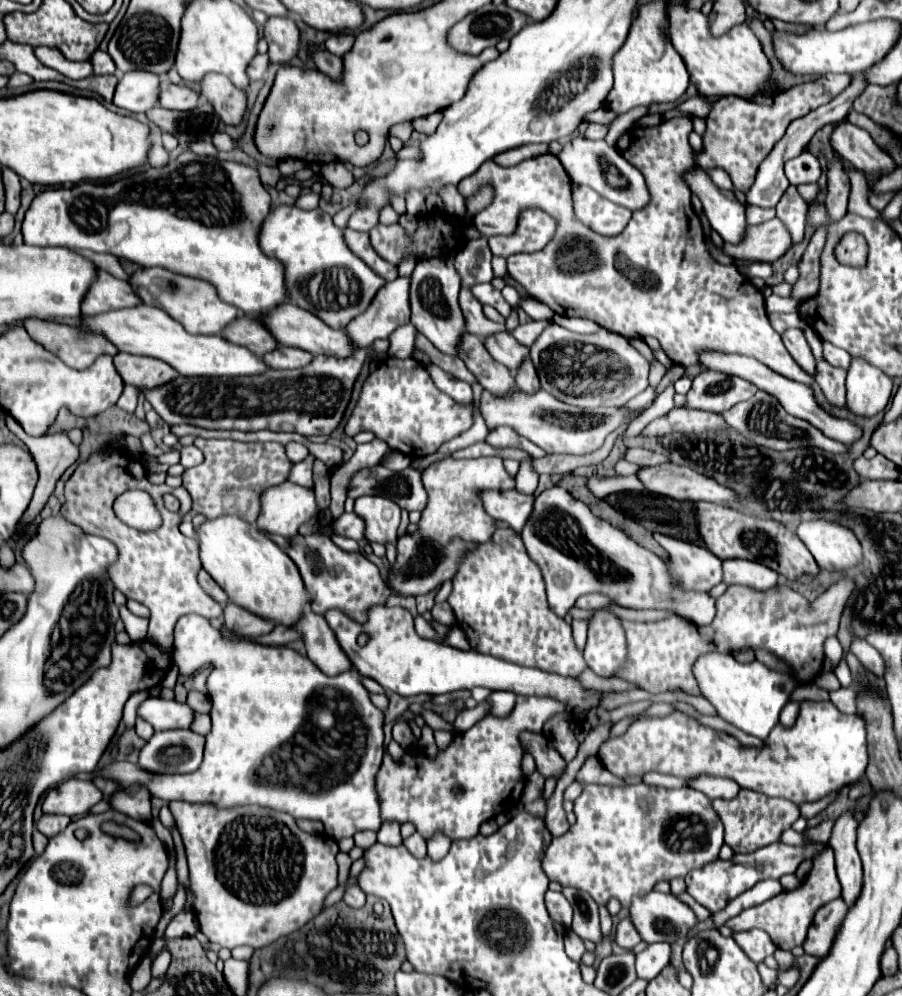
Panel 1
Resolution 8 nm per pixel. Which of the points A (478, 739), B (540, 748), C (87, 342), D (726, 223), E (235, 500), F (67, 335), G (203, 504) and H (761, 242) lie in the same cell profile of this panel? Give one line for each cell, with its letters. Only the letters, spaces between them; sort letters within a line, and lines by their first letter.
A
B
C F
D
E G
H

